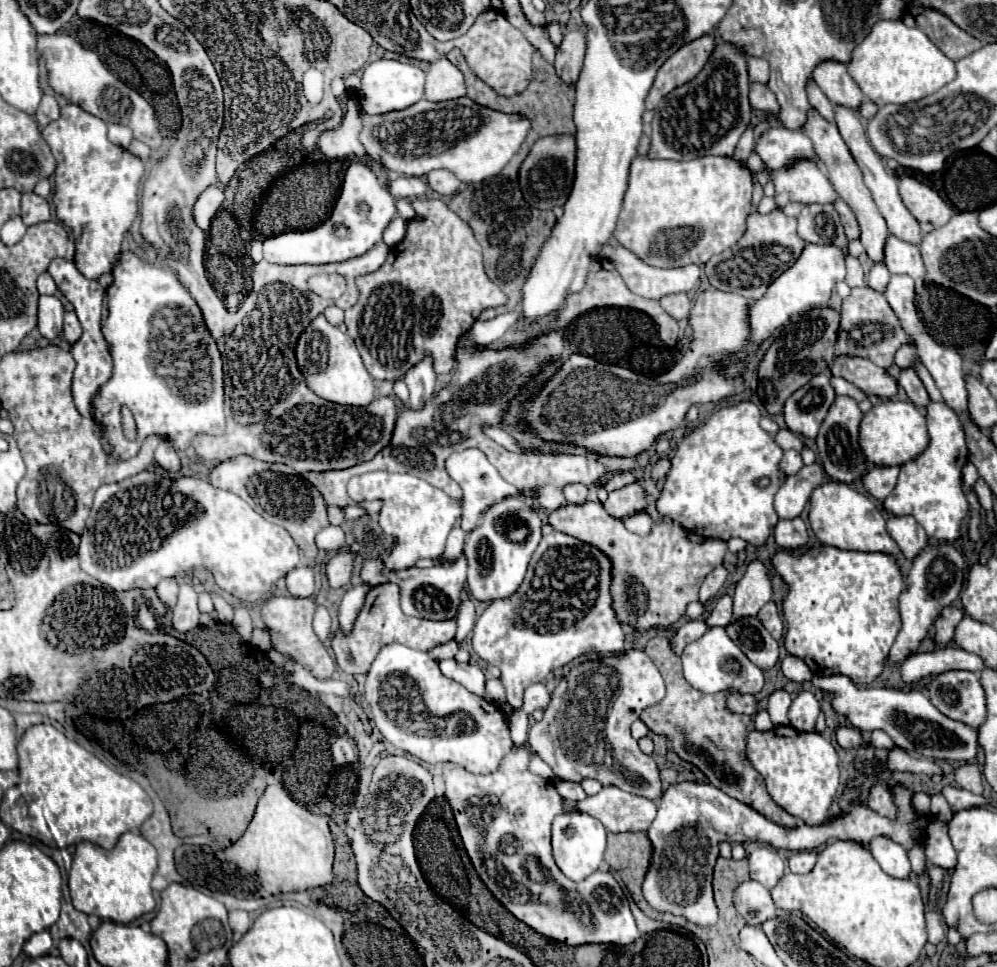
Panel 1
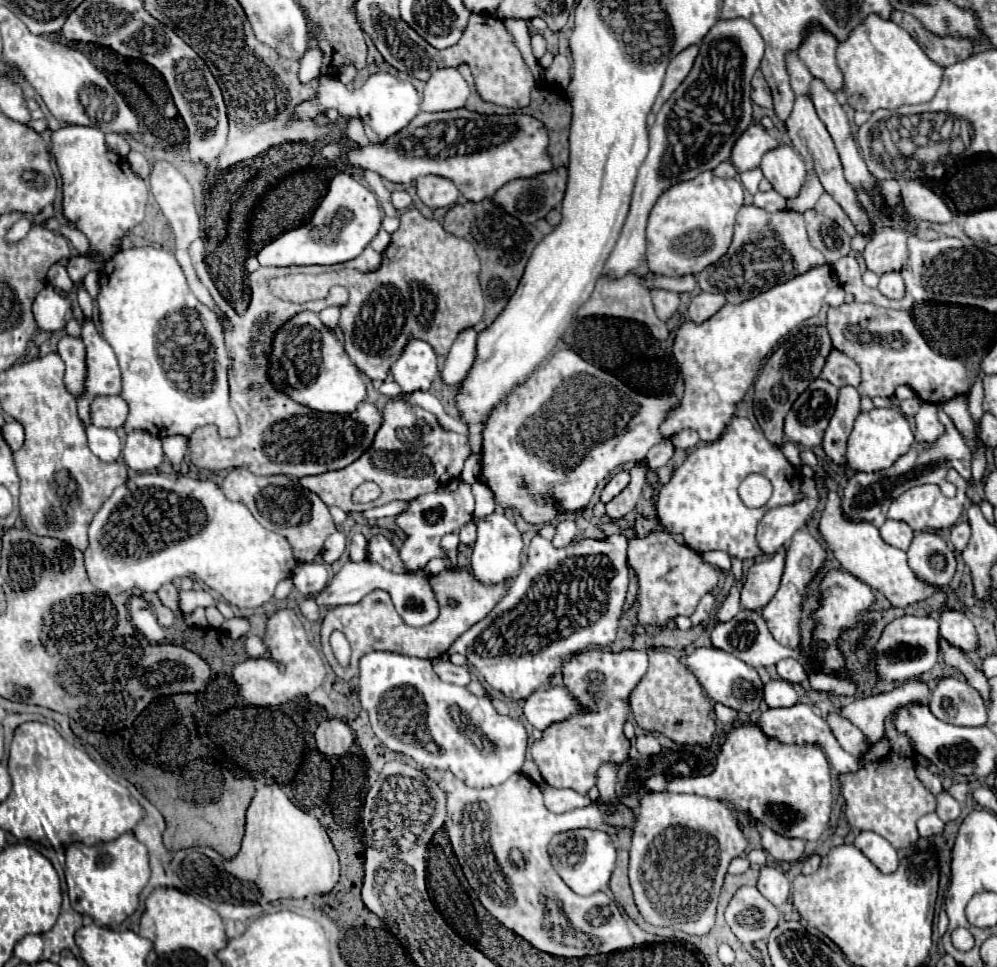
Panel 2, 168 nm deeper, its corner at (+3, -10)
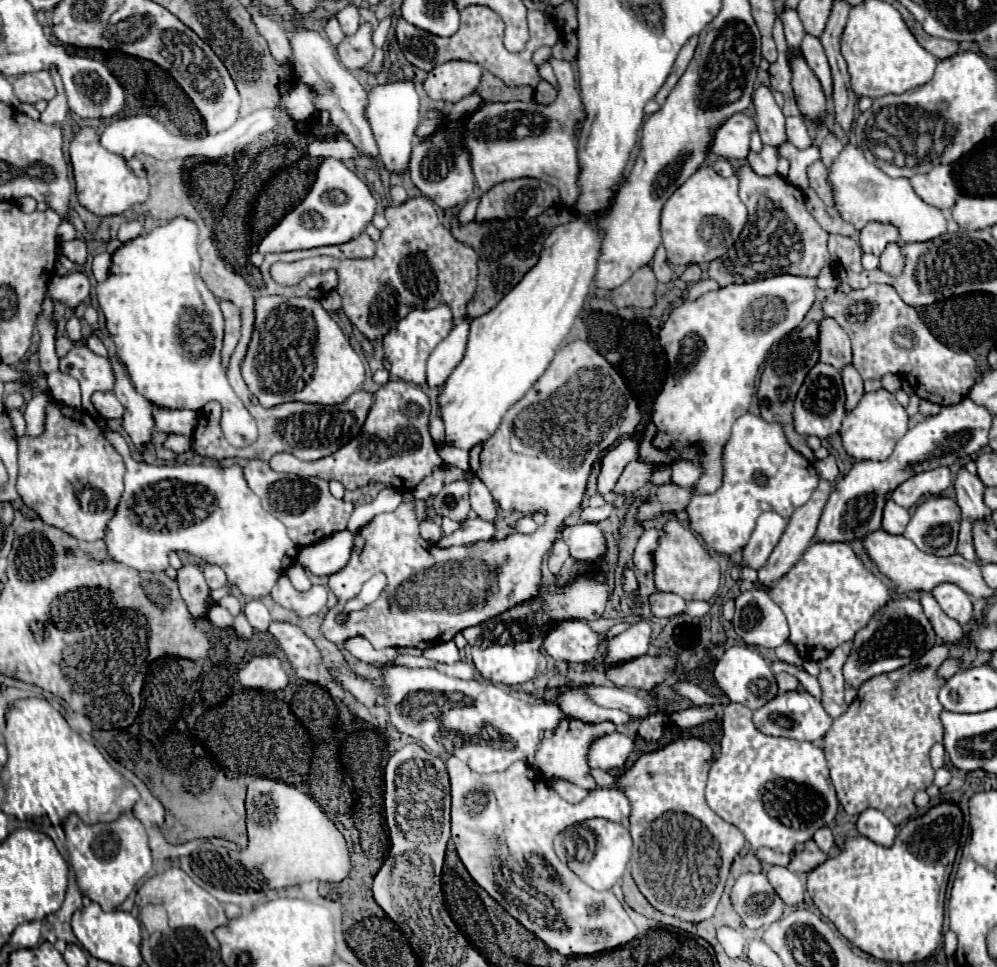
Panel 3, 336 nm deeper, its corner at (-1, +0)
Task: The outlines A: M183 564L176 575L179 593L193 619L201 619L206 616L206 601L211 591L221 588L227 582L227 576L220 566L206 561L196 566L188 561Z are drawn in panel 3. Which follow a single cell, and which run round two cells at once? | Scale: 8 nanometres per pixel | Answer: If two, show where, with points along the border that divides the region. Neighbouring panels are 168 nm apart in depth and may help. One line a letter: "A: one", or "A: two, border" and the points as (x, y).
A: two, border (200, 564), (201, 572), (210, 591)

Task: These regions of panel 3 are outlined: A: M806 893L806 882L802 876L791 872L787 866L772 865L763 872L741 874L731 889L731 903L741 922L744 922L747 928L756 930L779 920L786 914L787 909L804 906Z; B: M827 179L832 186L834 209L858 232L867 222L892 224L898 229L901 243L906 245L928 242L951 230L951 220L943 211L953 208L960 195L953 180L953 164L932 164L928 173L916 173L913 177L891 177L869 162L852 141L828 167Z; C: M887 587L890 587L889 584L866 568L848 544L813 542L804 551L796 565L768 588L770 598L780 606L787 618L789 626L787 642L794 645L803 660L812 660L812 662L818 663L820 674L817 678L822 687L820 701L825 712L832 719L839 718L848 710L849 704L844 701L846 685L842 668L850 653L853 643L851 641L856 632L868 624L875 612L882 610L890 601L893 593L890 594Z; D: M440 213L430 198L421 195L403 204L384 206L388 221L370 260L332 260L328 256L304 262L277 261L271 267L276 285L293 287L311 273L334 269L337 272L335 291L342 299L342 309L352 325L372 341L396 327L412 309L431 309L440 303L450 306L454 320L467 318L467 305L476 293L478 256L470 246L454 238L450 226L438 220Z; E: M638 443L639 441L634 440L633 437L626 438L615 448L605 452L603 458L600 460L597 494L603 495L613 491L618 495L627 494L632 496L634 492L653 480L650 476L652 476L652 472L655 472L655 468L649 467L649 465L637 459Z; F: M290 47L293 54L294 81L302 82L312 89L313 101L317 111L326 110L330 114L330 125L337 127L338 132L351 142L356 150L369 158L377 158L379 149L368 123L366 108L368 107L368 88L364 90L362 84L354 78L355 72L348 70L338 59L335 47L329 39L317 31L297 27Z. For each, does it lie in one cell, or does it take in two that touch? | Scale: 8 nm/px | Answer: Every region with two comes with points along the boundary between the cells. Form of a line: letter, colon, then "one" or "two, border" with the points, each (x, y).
A: two, border (765, 870), (767, 880), (787, 908)
B: two, border (909, 177), (911, 187), (927, 203), (943, 210)
C: two, border (850, 641), (844, 641), (817, 662)
D: one
E: two, border (636, 459), (633, 459), (623, 469), (612, 488), (613, 490)
F: one

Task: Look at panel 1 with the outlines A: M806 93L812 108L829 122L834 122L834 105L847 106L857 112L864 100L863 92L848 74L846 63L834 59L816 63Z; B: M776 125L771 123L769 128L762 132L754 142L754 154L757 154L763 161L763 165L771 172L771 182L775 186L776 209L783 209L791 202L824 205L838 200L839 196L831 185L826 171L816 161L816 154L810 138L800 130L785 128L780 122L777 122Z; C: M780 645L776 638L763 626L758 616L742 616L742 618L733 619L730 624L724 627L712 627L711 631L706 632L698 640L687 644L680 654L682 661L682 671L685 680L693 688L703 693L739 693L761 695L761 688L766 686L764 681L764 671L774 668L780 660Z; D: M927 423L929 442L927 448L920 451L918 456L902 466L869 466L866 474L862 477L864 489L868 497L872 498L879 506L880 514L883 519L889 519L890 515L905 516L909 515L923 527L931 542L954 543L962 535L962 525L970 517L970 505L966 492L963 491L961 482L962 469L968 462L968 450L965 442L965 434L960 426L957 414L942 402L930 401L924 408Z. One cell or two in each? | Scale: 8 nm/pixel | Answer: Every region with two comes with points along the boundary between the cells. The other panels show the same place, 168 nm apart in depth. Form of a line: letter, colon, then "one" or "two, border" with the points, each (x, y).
A: two, border (811, 79), (823, 92), (833, 105)
B: two, border (815, 159), (801, 157), (787, 167), (770, 169)
C: two, border (724, 627), (726, 635), (763, 671)
D: two, border (900, 467), (896, 483), (882, 503), (890, 514)

